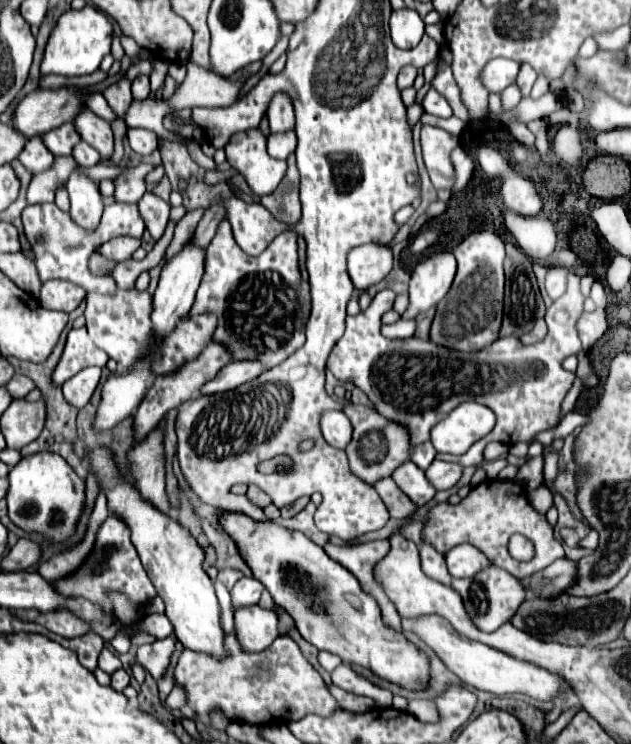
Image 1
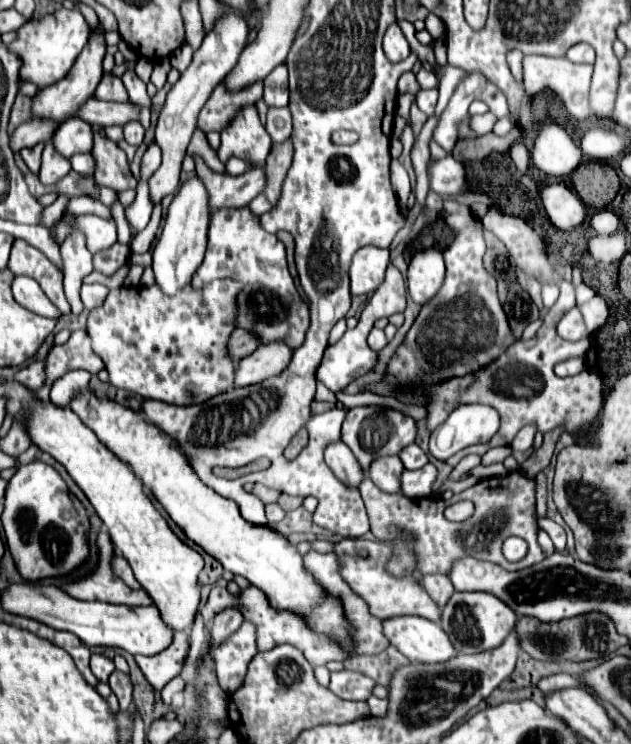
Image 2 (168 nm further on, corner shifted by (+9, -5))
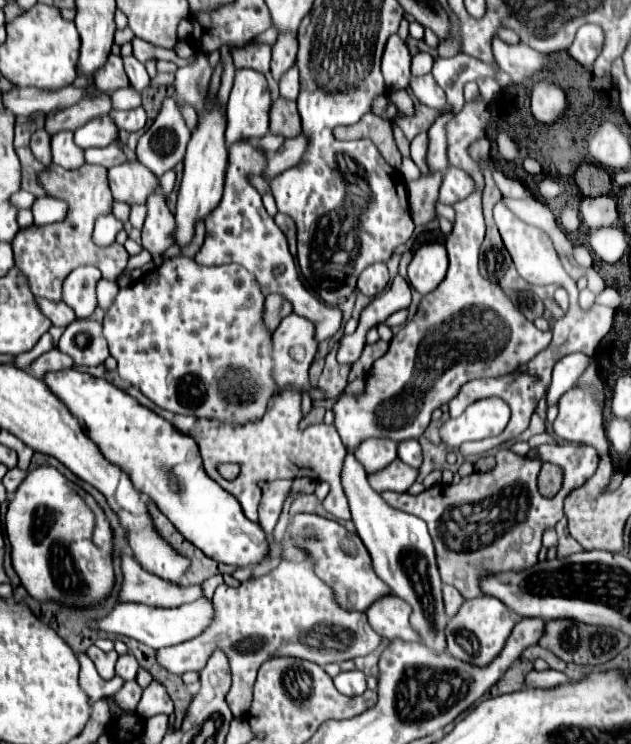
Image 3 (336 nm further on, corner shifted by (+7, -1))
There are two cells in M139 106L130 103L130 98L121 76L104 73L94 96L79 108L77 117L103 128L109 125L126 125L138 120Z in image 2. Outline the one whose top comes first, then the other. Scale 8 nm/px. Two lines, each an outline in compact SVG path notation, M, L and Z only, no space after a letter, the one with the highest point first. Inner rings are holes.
M104 73L98 88L94 92L96 99L115 103L130 103L130 98L121 76Z
M91 97L79 108L77 117L89 125L100 125L103 128L114 124L123 126L138 120L139 109L135 104L108 102Z

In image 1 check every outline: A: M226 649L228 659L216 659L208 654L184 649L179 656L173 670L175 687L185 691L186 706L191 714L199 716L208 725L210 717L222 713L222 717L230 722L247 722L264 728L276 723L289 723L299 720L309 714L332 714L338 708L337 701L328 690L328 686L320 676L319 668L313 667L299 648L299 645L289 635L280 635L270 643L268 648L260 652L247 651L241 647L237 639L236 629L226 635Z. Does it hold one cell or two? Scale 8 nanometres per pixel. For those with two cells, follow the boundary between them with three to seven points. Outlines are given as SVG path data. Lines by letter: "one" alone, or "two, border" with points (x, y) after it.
A: one

